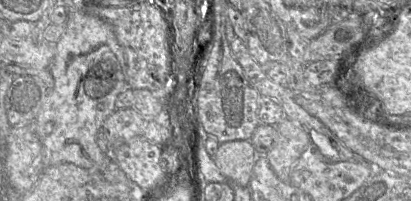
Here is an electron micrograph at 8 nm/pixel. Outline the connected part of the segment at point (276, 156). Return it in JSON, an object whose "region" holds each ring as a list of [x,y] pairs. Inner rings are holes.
{"region":[[[288,118],[272,125],[276,126],[277,136],[266,157],[277,177],[285,183],[290,183],[291,169],[311,143],[310,138],[301,127]]]}

